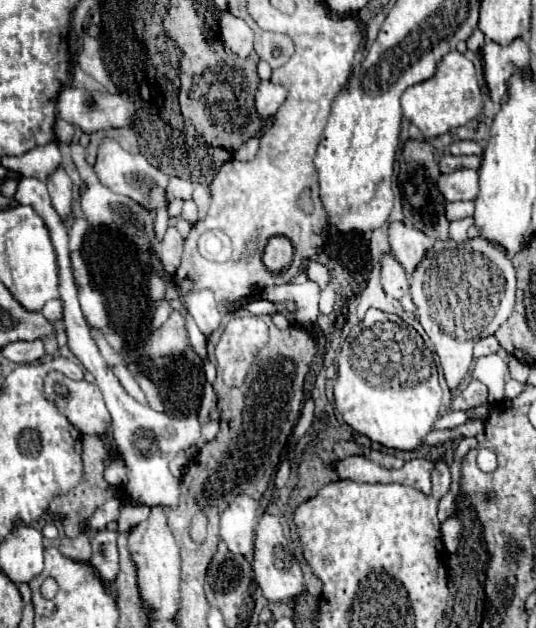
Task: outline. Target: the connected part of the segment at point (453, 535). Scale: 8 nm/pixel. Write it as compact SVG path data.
M457 513L447 517L447 521L443 521L443 525L441 525L441 537L443 537L443 545L445 545L445 549L449 553L457 551L462 529L462 523Z

